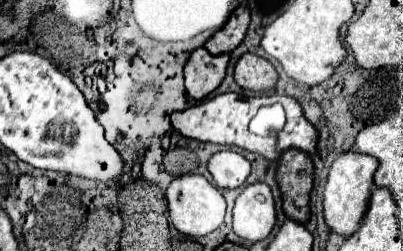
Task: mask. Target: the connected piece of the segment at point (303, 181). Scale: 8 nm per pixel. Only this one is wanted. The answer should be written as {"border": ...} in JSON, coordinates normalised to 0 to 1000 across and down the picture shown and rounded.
{"border":[[[712,598],[692,629],[687,725],[702,773],[702,837],[712,869],[762,892],[772,869],[767,765],[777,749],[777,637],[747,598]]]}

